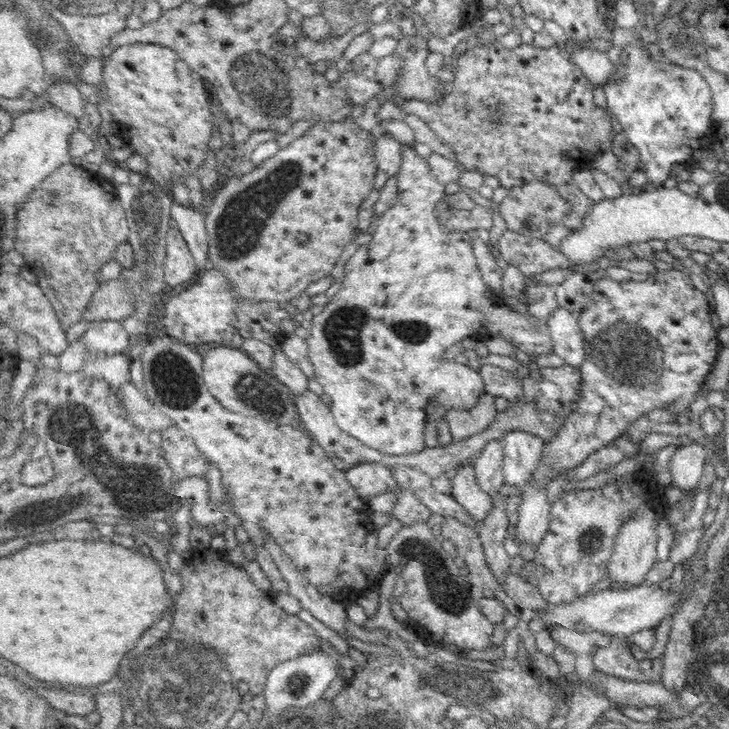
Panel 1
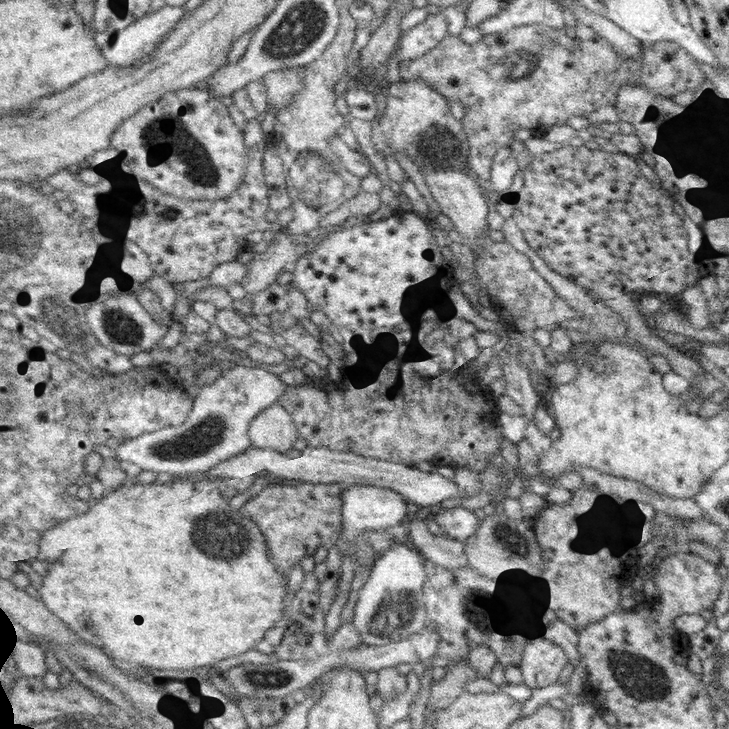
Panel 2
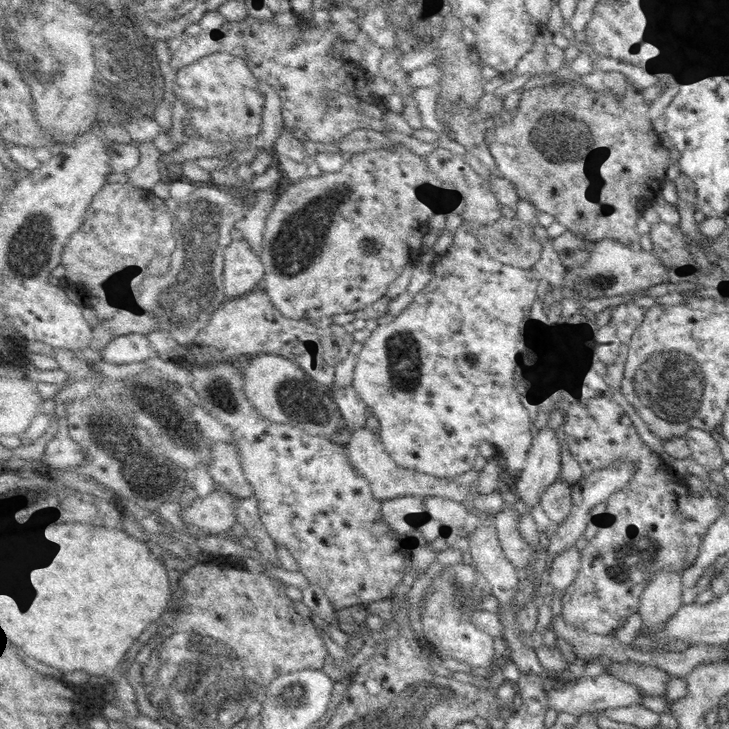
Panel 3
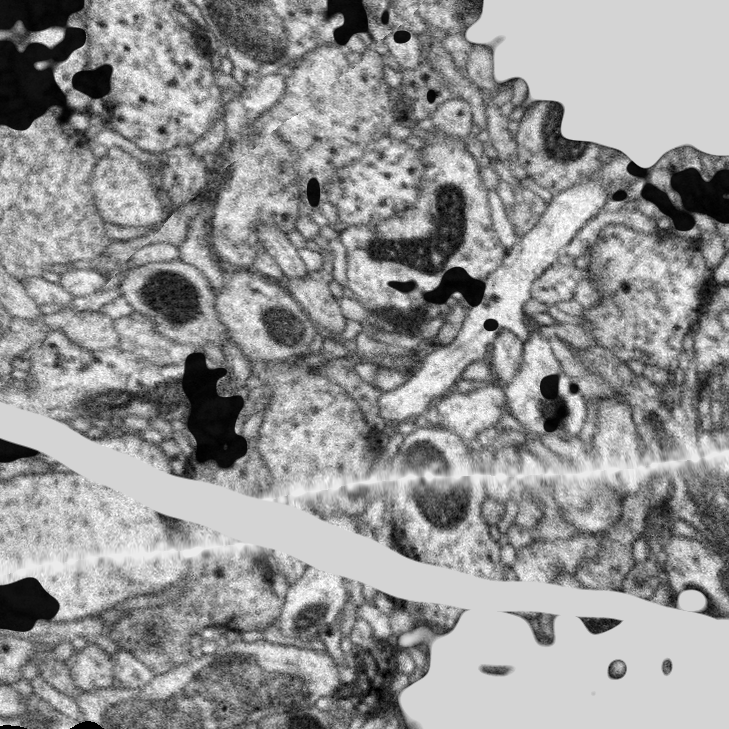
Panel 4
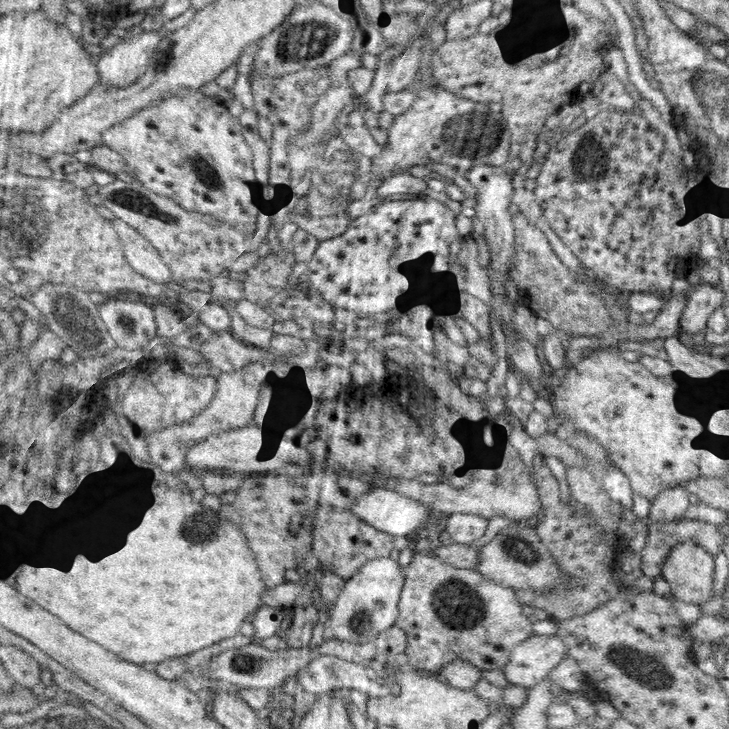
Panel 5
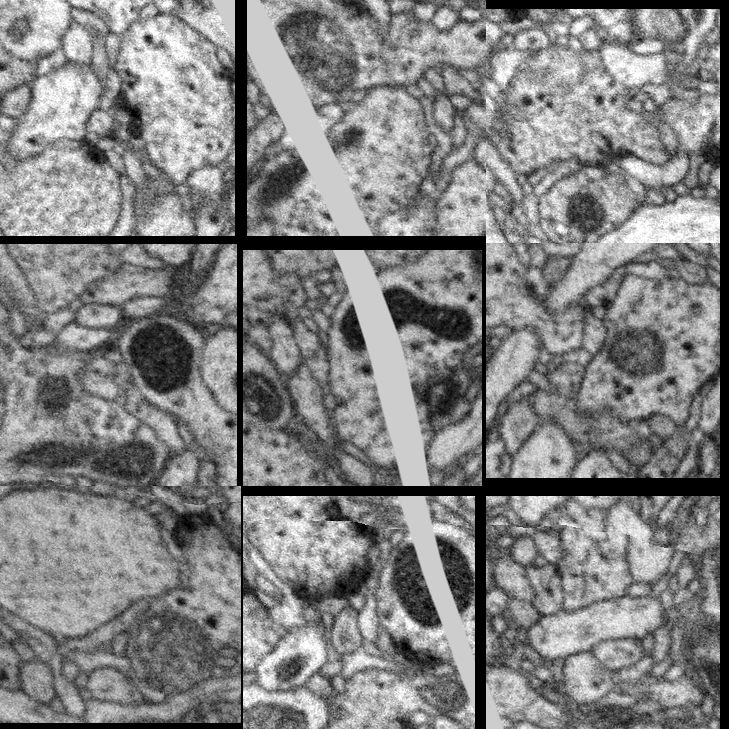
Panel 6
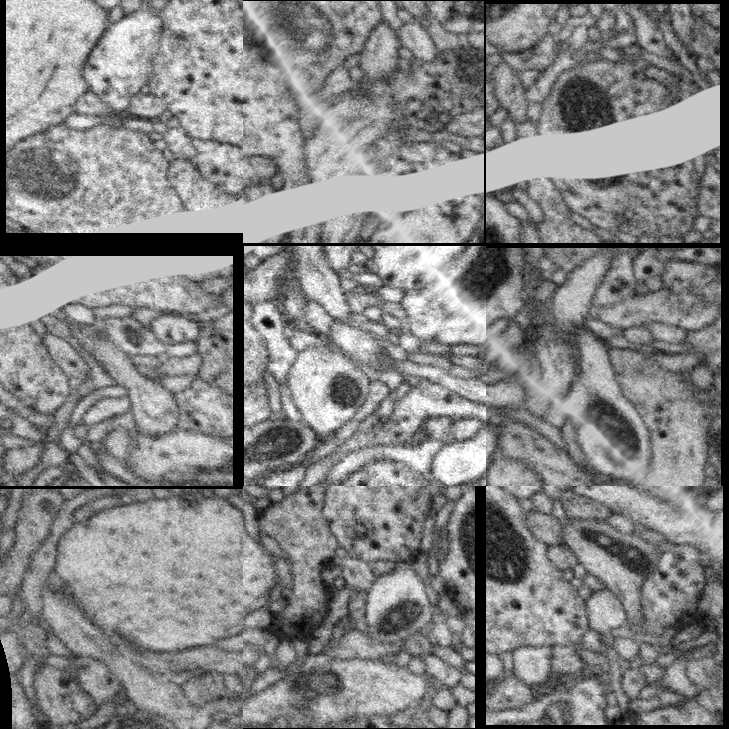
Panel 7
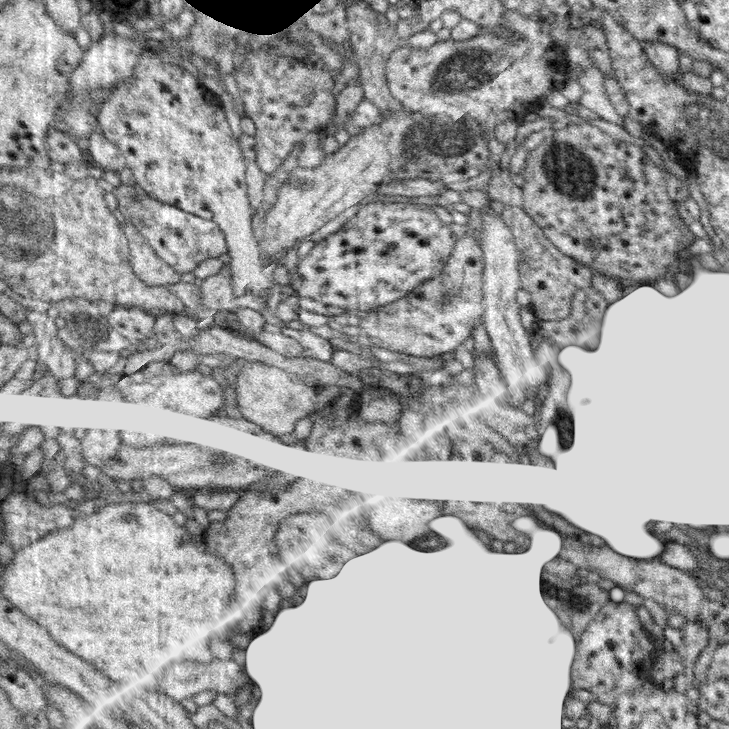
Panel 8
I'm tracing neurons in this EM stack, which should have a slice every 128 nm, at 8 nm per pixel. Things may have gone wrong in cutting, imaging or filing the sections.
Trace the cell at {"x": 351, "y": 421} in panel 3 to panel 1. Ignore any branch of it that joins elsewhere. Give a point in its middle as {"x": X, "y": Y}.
{"x": 289, "y": 372}

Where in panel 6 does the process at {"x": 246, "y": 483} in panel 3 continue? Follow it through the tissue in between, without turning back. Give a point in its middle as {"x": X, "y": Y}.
{"x": 167, "y": 427}

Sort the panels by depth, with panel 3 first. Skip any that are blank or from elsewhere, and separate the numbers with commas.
3, 1, 6, 4, 7, 8, 5, 2

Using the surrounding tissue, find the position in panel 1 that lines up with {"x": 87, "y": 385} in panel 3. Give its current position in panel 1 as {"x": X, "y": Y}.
{"x": 51, "y": 384}

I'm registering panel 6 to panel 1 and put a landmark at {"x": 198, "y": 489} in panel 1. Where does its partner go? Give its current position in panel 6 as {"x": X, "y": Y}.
{"x": 175, "y": 474}

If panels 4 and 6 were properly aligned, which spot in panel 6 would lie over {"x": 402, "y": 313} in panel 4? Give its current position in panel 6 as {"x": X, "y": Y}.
{"x": 419, "y": 380}

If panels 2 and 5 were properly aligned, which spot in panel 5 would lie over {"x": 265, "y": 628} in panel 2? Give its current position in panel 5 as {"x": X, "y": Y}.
{"x": 263, "y": 616}

